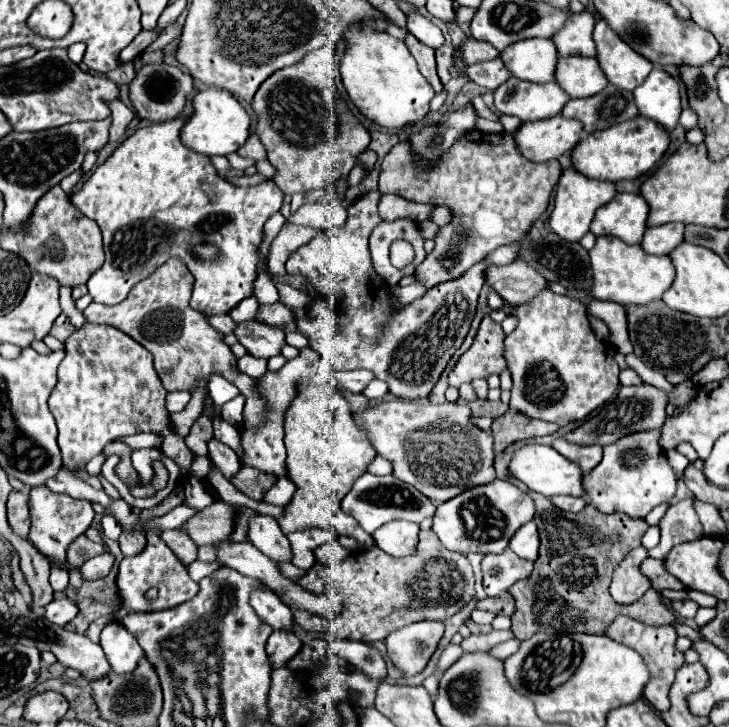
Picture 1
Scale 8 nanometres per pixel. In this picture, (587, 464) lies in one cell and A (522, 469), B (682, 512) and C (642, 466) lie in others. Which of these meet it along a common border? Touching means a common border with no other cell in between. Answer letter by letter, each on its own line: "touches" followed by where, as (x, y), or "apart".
A: touches (568, 459)
B: apart
C: touches (597, 464)

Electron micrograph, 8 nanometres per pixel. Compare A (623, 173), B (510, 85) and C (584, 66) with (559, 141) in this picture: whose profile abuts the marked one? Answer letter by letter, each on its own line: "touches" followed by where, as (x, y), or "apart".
A: touches (576, 143)
B: touches (541, 119)
C: apart

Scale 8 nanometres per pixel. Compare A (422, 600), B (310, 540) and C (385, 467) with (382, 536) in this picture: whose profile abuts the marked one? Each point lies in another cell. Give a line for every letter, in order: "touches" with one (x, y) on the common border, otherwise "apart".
A: touches (402, 557)
B: apart
C: apart

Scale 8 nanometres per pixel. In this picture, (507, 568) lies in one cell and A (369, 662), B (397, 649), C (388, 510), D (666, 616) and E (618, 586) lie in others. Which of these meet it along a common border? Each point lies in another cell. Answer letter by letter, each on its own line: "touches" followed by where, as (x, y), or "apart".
A: apart
B: apart
C: apart
D: touches (523, 578)
E: apart

